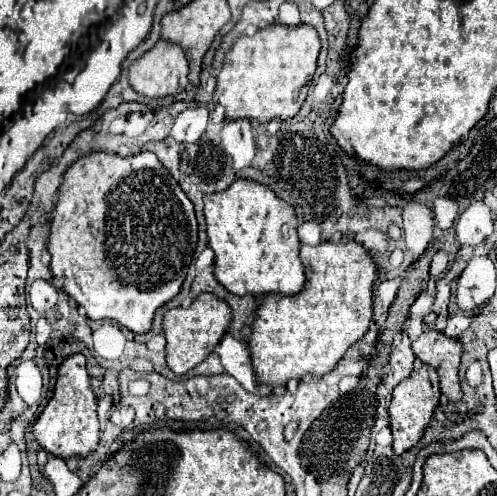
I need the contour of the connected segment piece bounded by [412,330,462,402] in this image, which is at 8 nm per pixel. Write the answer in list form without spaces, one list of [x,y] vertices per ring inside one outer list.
[[[424,332],[412,342],[412,350],[418,360],[432,366],[440,376],[440,390],[450,402],[462,400],[462,390],[458,382],[458,366],[462,356],[462,344],[456,338],[448,338],[442,332]]]

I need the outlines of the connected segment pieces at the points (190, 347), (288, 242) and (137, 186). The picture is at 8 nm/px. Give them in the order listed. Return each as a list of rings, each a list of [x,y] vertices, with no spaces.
[[[200,294],[188,308],[174,308],[164,316],[164,334],[166,334],[166,362],[174,374],[186,374],[194,366],[206,360],[214,352],[216,344],[228,332],[232,320],[232,310],[224,300],[218,300],[212,294]]]
[[[236,180],[228,190],[204,196],[204,216],[208,246],[214,250],[214,276],[216,280],[236,296],[262,296],[272,292],[298,294],[304,288],[304,264],[300,260],[300,240],[296,234],[296,212],[294,208],[280,200],[268,186],[252,180]]]
[[[92,152],[78,158],[66,170],[50,222],[50,270],[90,320],[116,320],[134,334],[150,332],[156,310],[182,290],[196,244],[198,224],[194,206],[156,154],[140,152],[130,158],[120,158],[118,154]]]

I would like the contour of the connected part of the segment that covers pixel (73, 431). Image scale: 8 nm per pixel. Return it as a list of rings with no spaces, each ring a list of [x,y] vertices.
[[[72,354],[60,364],[54,396],[36,420],[32,432],[36,442],[56,458],[86,458],[96,450],[100,442],[100,422],[96,416],[96,396],[92,392],[82,354]]]

